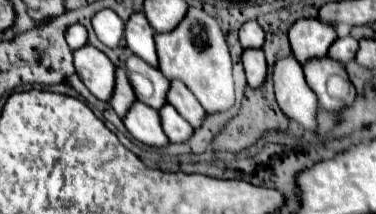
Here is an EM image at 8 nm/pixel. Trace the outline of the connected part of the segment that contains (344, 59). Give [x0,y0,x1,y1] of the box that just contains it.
[328,36,358,66]

